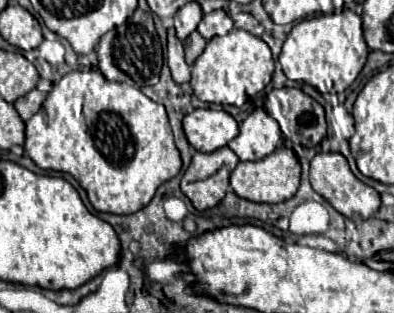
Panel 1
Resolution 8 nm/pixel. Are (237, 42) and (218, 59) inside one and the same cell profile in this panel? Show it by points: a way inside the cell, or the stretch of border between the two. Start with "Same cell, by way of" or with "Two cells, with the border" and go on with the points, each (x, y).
Same cell, by way of (236, 58)

